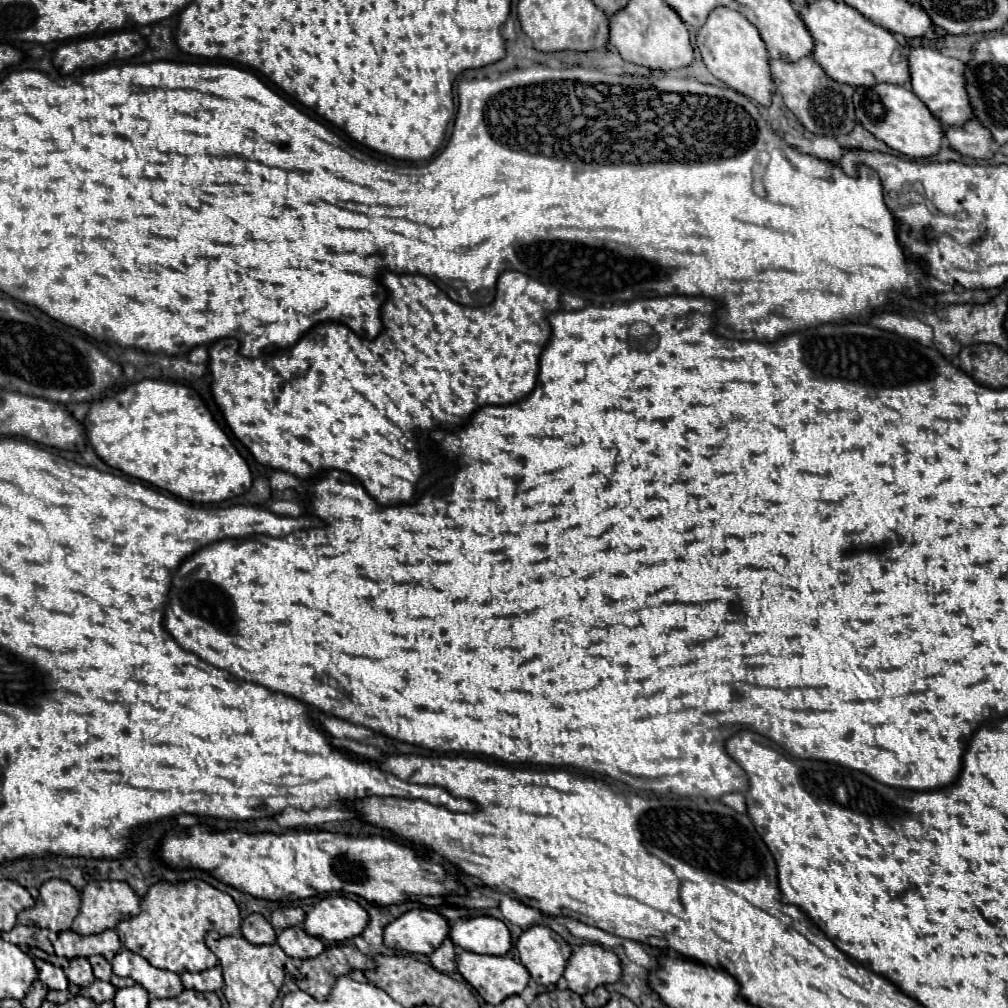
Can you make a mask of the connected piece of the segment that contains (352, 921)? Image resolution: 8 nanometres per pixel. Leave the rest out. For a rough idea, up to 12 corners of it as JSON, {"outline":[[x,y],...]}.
{"outline":[[348,897],[320,899],[304,931],[322,941],[360,935],[368,913]]}

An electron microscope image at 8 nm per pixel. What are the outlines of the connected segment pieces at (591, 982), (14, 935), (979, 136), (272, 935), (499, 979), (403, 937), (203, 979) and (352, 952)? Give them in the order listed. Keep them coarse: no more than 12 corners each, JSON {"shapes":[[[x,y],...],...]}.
{"shapes":[[[596,943],[578,947],[564,969],[584,995],[622,975],[618,957]],[[16,925],[2,933],[14,945],[30,945],[52,955],[48,931]],[[976,119],[946,127],[950,149],[964,157],[992,157],[994,139]],[[260,913],[242,921],[252,945],[276,943],[276,931]],[[458,951],[458,973],[486,1003],[520,995],[530,973],[512,957]],[[412,909],[388,923],[384,945],[430,955],[448,937],[448,921]],[[220,965],[198,973],[182,973],[186,989],[200,993],[224,985]],[[355,946],[327,947],[304,959],[296,985],[318,1001],[334,979],[366,969]]]}

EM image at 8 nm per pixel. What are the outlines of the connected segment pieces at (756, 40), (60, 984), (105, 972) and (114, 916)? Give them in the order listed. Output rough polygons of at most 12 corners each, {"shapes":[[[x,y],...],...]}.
{"shapes":[[[716,7],[696,45],[716,79],[770,105],[768,51],[732,7]],[[36,959],[38,979],[48,989],[66,991],[62,967]],[[94,955],[88,959],[94,977],[110,981],[112,965],[102,957]],[[90,881],[72,931],[94,935],[140,913],[126,881]]]}

